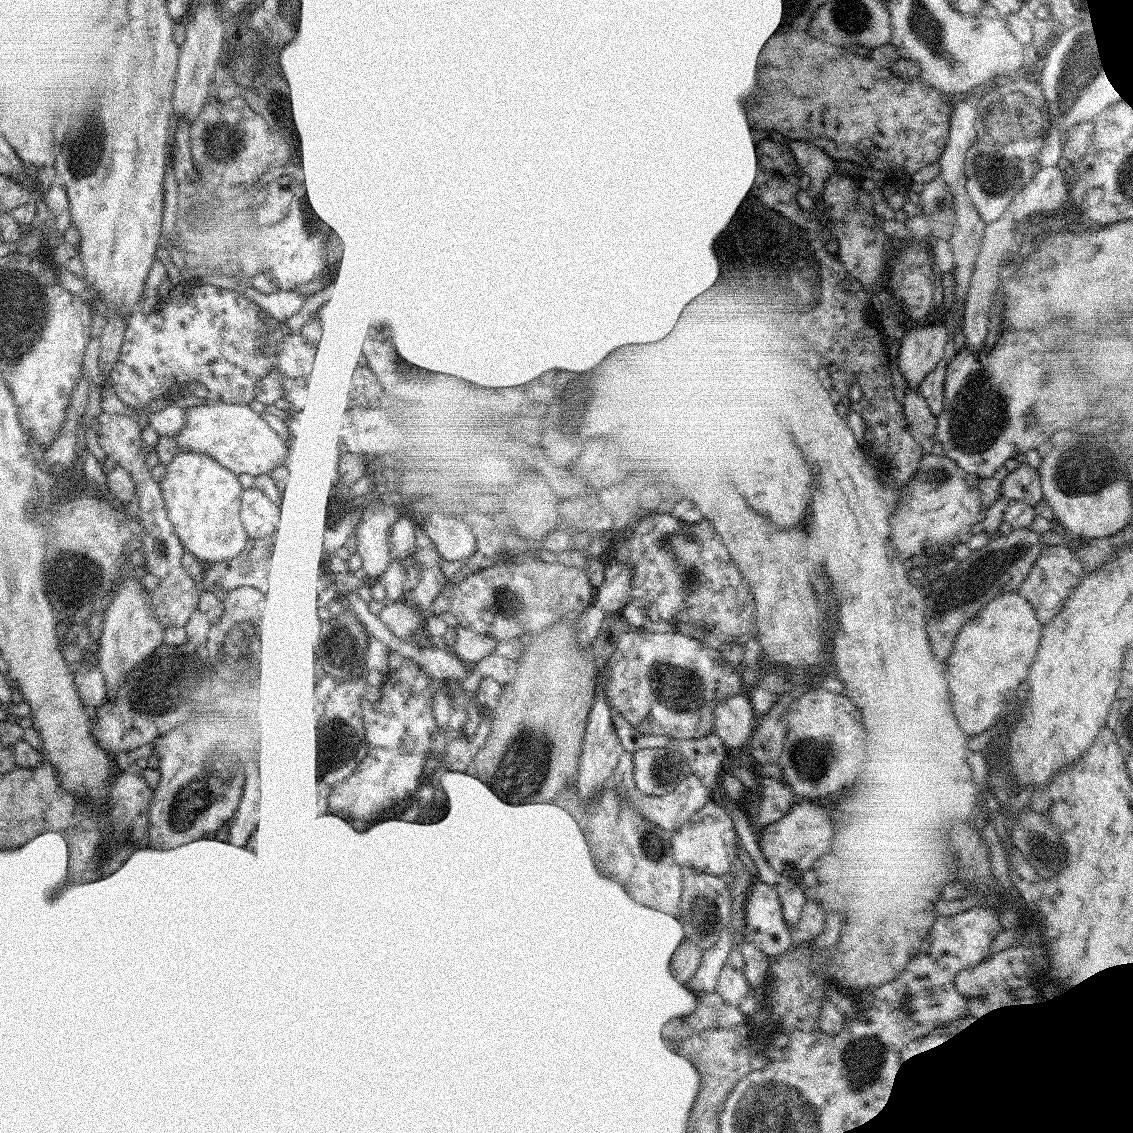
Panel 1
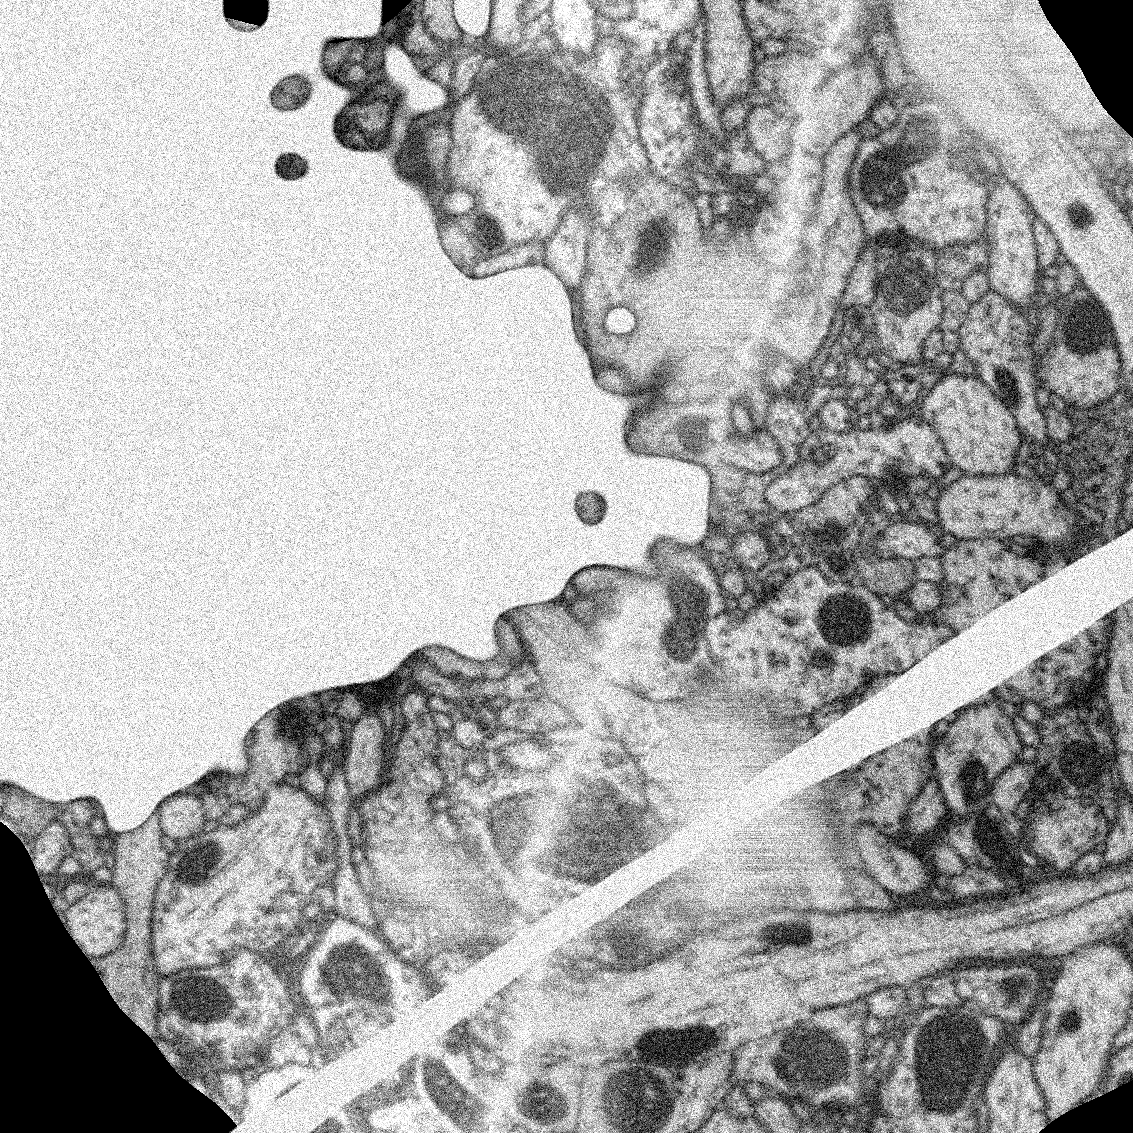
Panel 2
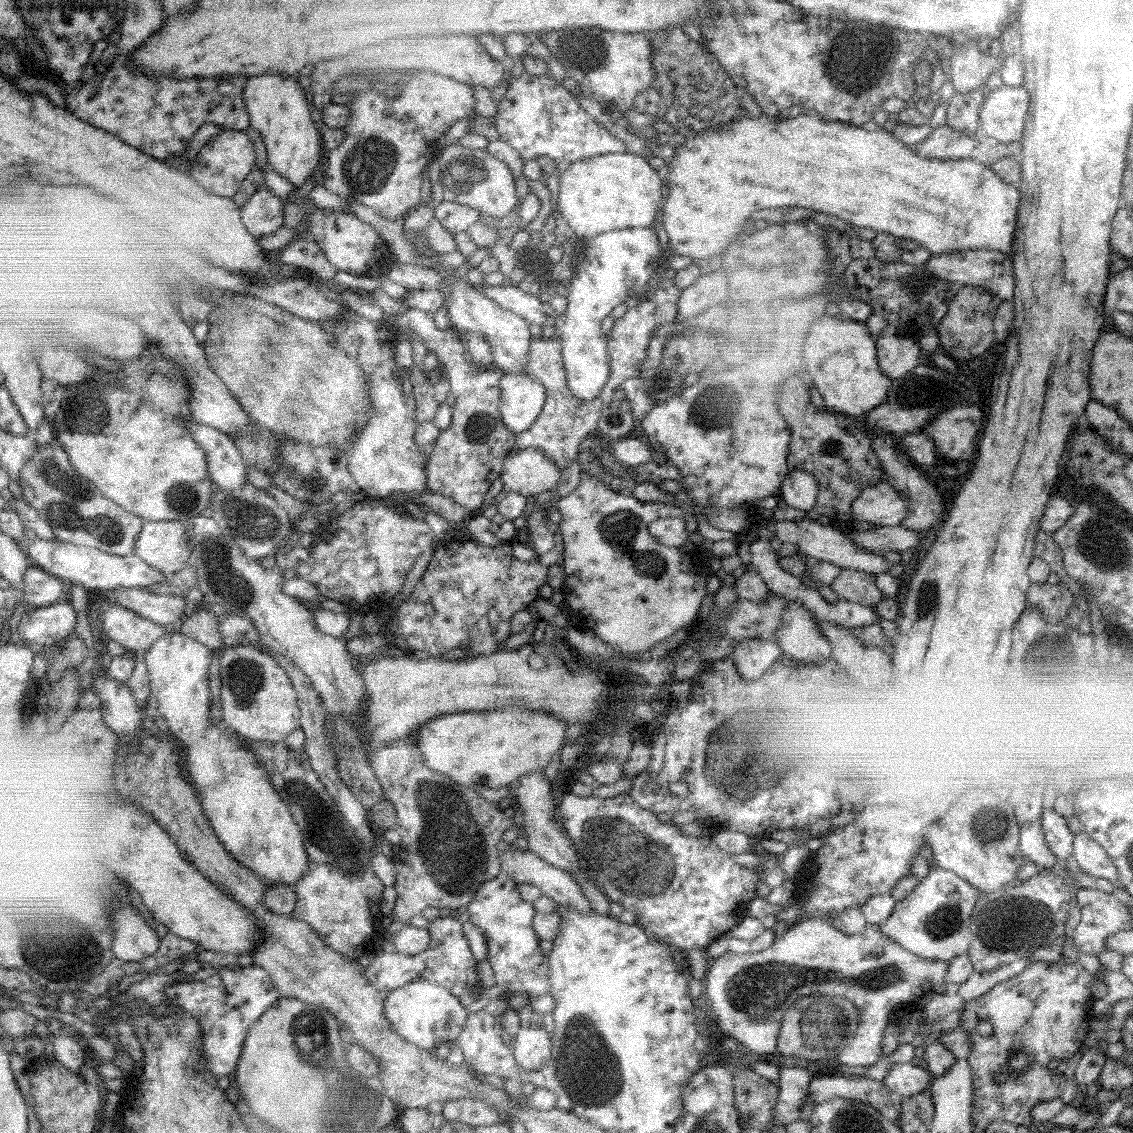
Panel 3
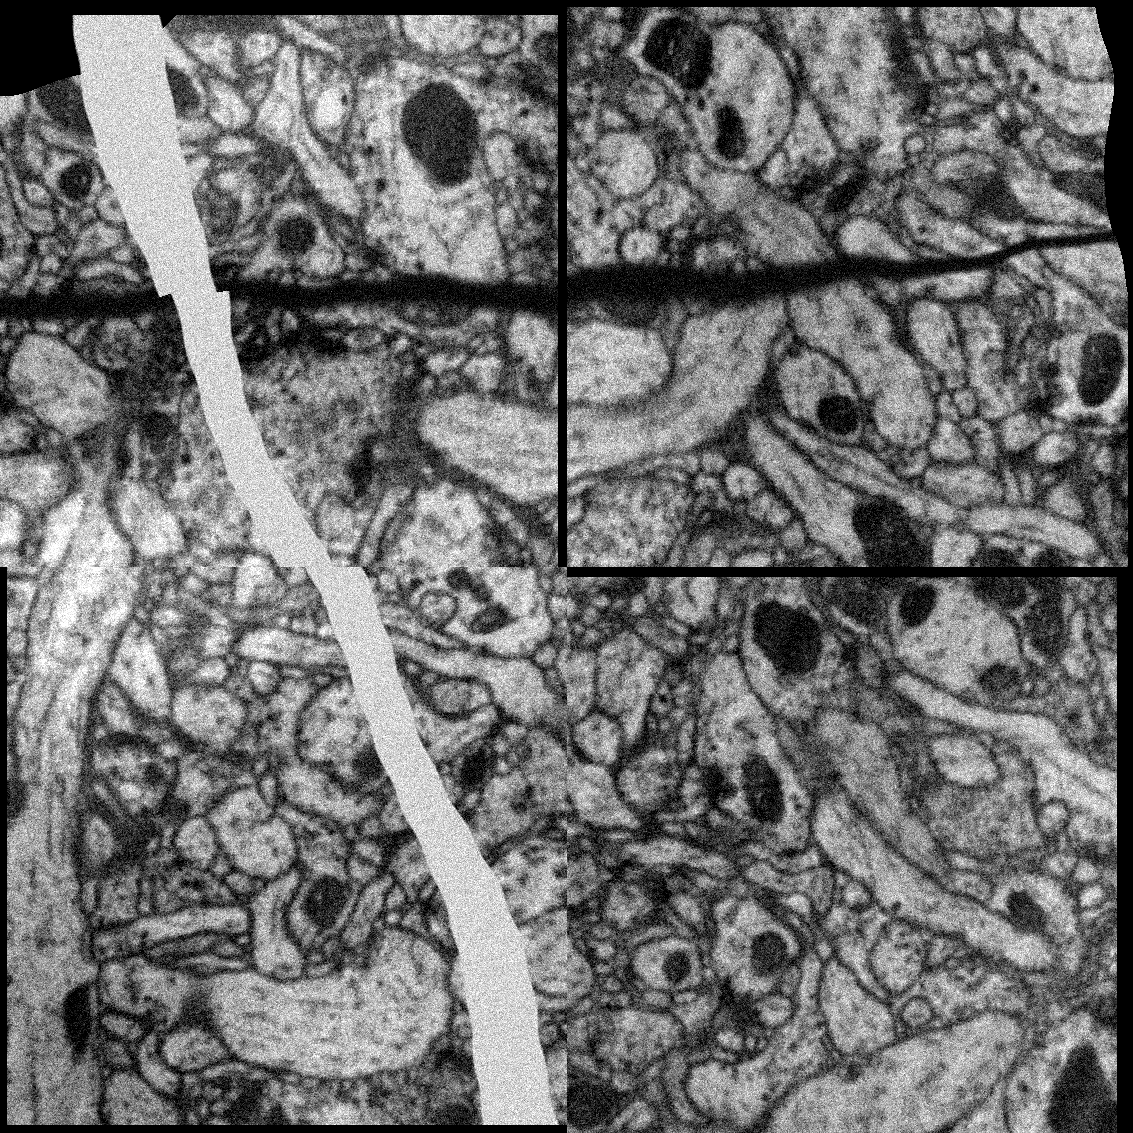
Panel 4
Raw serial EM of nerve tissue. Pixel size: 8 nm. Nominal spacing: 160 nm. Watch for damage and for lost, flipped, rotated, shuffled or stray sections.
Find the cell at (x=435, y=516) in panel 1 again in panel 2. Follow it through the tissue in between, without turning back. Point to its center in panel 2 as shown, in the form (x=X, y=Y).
(x=756, y=452)

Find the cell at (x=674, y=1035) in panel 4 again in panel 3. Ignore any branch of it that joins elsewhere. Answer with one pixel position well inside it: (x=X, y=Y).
(x=539, y=116)

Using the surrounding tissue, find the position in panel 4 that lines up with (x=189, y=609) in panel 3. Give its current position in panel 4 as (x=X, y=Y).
(x=905, y=479)

